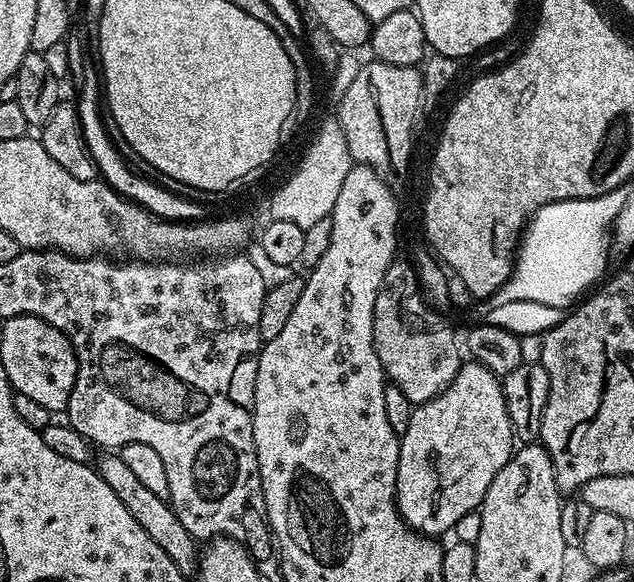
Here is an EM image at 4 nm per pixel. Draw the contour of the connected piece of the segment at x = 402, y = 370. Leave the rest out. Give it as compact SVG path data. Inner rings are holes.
M410 268L398 269L389 270L378 289L372 316L374 347L387 379L400 388L400 392L404 392L412 404L421 404L430 402L450 385L464 365L464 354L459 339L457 342L450 330L413 330L406 326L402 319L402 282L413 283L416 274Z

